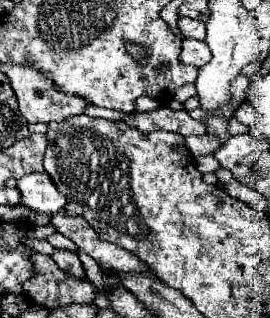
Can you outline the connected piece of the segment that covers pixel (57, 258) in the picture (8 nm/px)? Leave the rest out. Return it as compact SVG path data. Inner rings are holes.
M56 250L52 254L52 260L60 266L60 270L64 270L66 274L70 276L76 276L76 278L86 278L86 270L78 258L76 252L70 252L70 250Z

